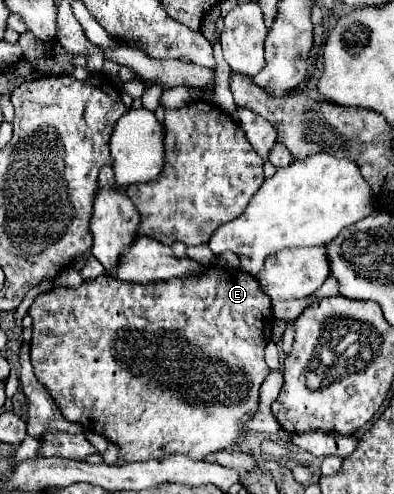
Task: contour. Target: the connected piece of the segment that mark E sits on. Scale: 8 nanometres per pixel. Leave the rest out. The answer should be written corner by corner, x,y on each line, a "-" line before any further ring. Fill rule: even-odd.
206,269
196,277
182,277
170,281
154,281
154,283
130,283
110,277
108,273
102,273
94,281
84,281
78,289
54,287
50,291
40,293
30,305
28,313
34,319
32,325
34,335
30,345
32,345
32,367
38,381
54,397
62,415
68,421
80,423
86,431
92,433
98,431
108,441
116,443
120,447
120,459
126,463
162,459
176,453
188,455
192,459
206,459
208,453
230,449
242,437
240,425
244,425
244,421
248,421
248,417
256,413
258,391
266,373
270,371
270,367
264,361
264,347
272,335
274,315
272,315
270,297
262,293
258,281
252,275
240,269

